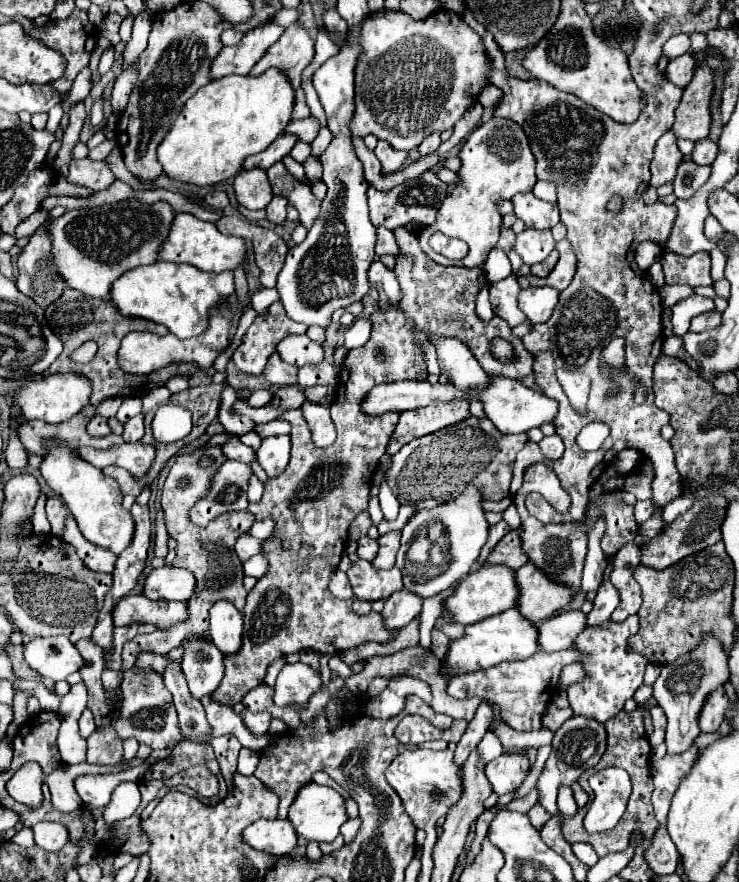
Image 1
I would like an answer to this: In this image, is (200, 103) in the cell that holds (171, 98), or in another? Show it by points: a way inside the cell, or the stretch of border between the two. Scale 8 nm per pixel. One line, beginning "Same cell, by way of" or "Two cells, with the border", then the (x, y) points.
Two cells, with the border (172, 126), (180, 111), (184, 108), (185, 102), (191, 99), (196, 94), (196, 91), (200, 90), (200, 87), (207, 85), (213, 80)

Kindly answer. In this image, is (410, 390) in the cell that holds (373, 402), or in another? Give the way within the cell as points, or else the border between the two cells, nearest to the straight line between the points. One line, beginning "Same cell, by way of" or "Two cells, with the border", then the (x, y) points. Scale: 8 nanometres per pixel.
Same cell, by way of (381, 396)

